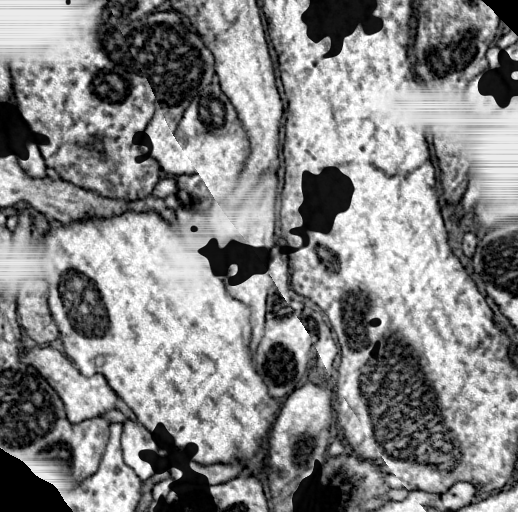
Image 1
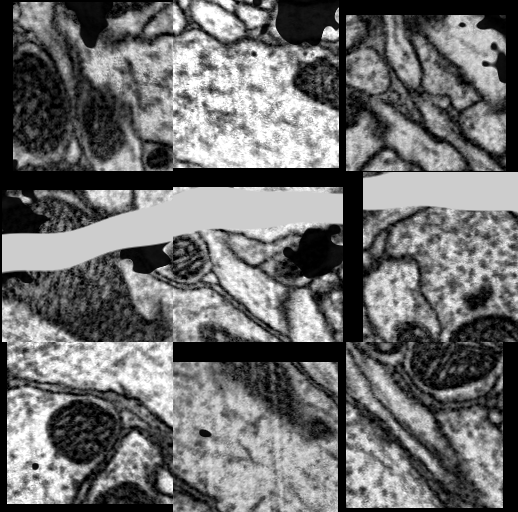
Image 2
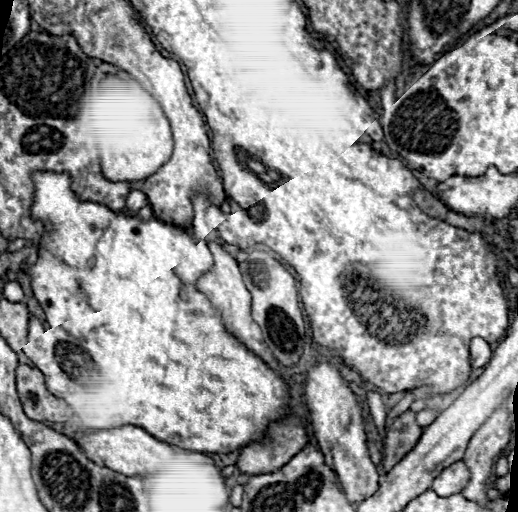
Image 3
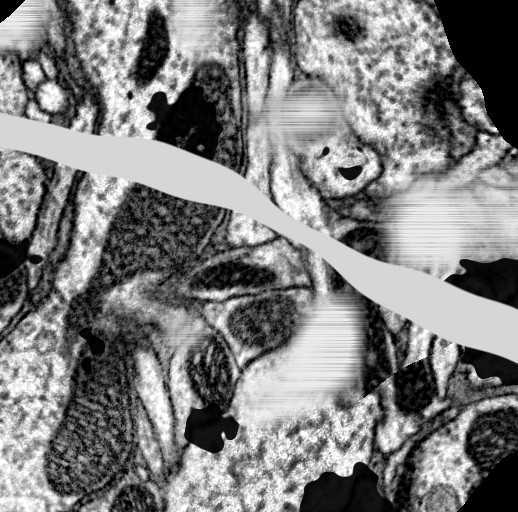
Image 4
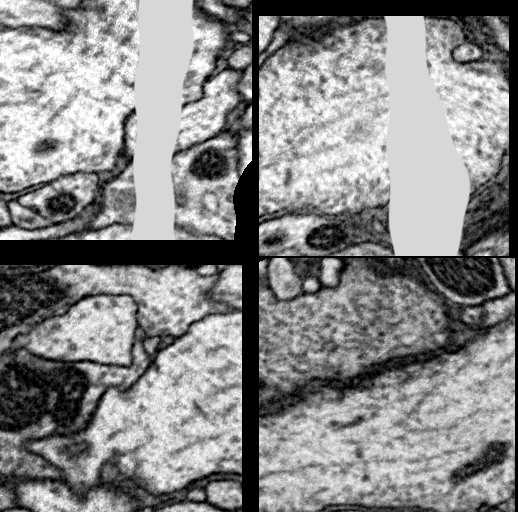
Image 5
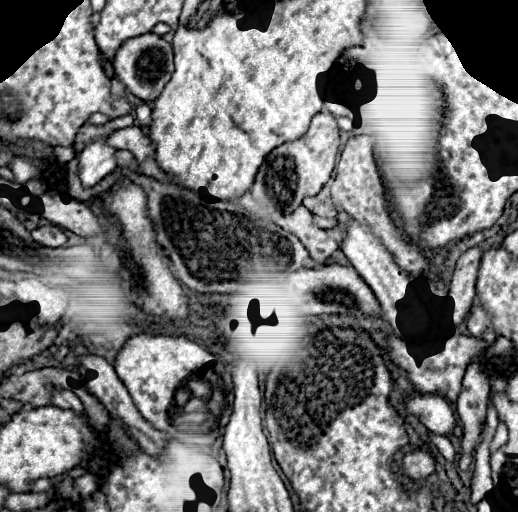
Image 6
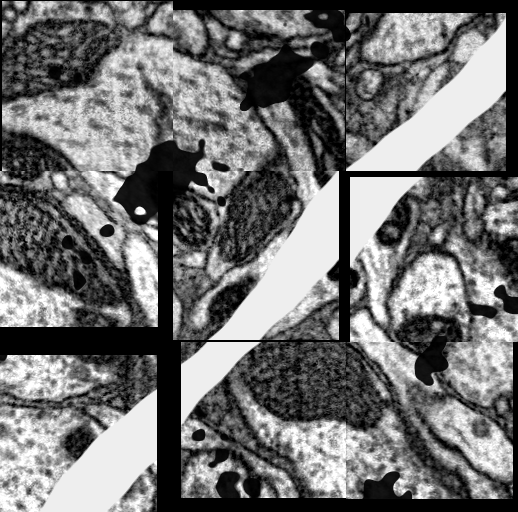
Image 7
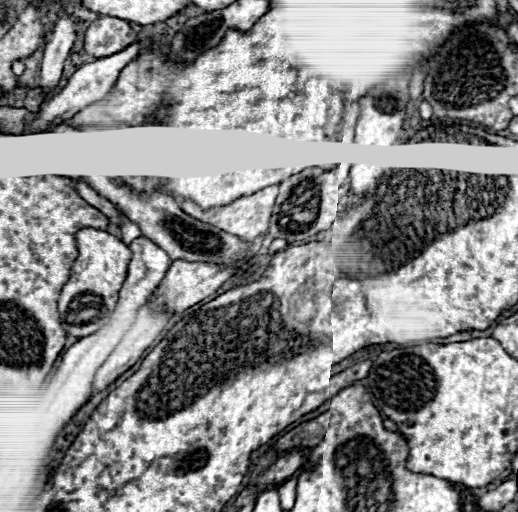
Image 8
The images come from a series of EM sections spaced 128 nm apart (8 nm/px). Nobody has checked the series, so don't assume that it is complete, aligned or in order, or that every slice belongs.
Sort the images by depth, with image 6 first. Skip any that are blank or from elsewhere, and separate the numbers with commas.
6, 7, 4, 8, 2, 1, 3, 5

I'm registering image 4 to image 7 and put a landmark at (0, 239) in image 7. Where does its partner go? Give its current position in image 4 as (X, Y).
(61, 453)

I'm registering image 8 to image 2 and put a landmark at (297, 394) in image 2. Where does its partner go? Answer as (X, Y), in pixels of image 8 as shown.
(173, 362)

